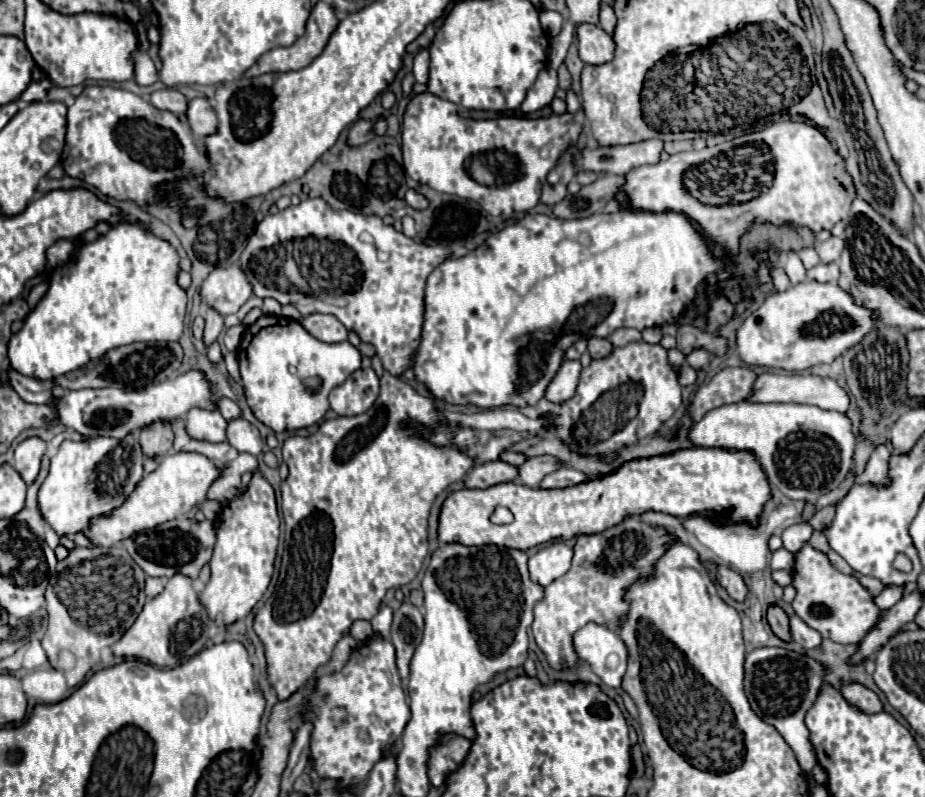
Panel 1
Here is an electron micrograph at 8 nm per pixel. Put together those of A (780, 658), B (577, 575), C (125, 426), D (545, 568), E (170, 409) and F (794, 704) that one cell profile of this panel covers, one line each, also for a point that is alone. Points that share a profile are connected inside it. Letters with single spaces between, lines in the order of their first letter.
A F
B
C E
D

